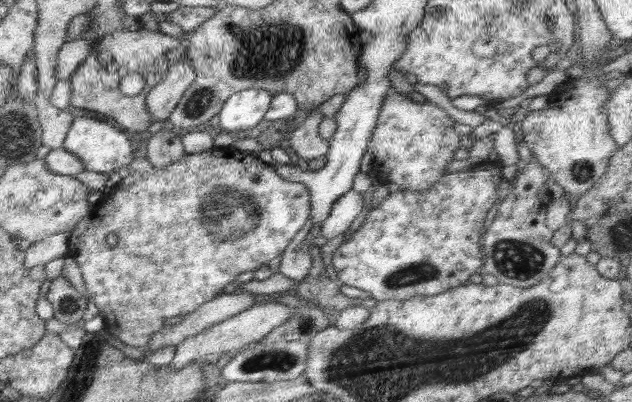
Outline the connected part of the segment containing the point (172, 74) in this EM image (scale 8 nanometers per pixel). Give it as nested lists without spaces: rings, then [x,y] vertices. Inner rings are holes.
[[[187,55],[168,68],[163,80],[149,91],[146,98],[146,105],[152,114],[153,122],[161,124],[168,118],[196,76],[195,67]]]

